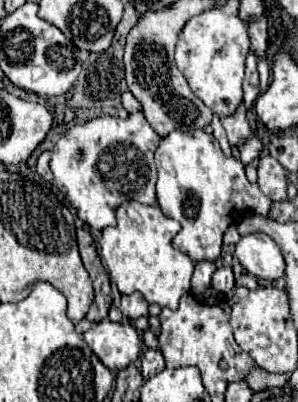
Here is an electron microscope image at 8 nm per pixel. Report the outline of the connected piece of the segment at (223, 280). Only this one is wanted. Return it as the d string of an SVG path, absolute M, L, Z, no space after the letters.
M218 267L216 273L212 275L212 289L216 289L218 293L230 293L234 287L234 275L232 275L232 267Z

